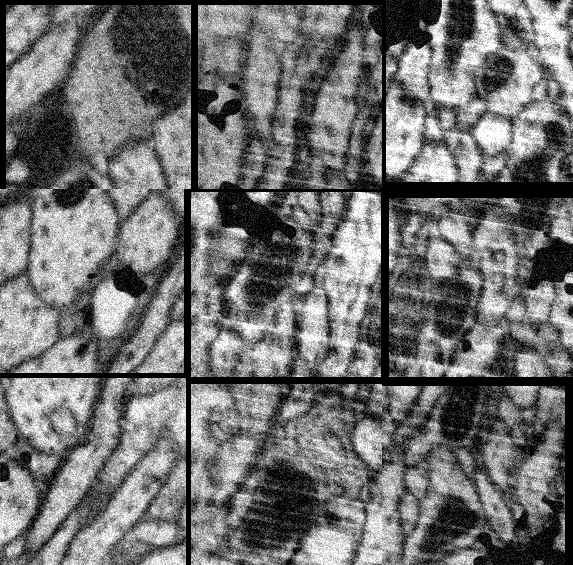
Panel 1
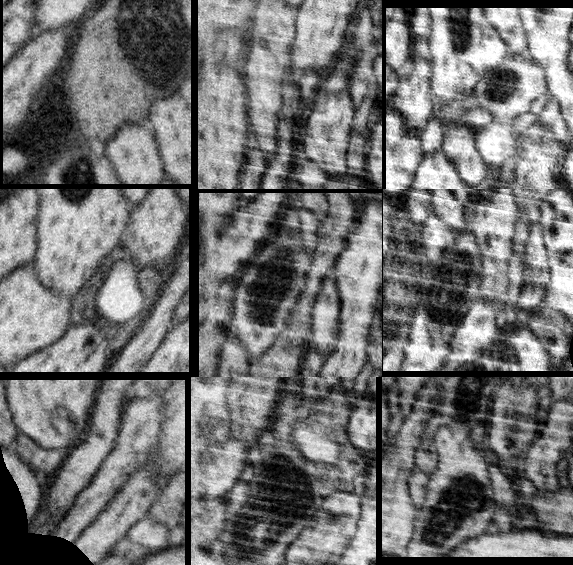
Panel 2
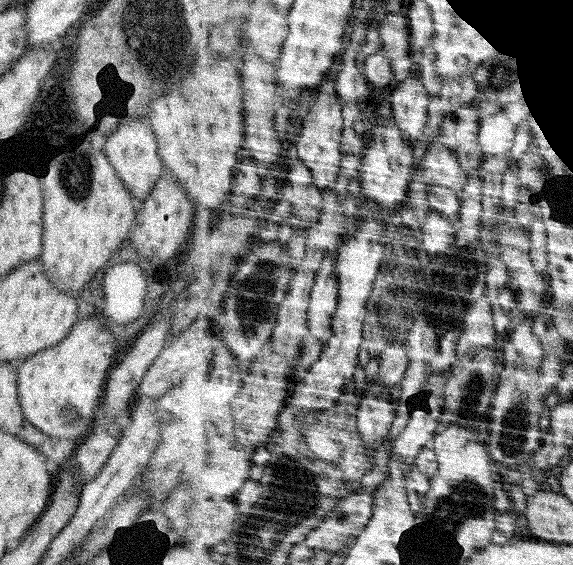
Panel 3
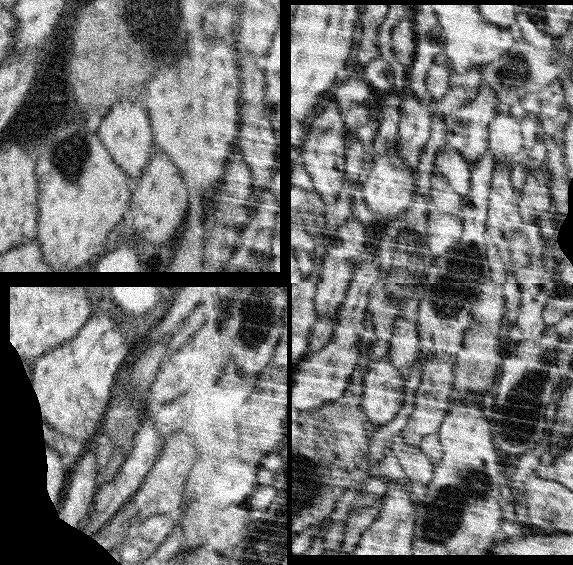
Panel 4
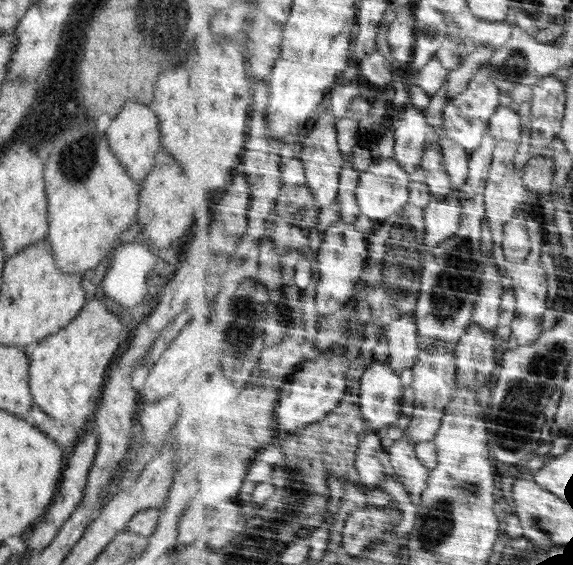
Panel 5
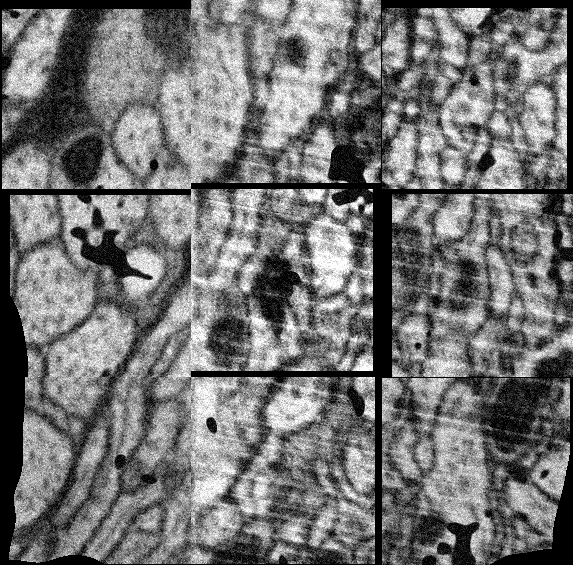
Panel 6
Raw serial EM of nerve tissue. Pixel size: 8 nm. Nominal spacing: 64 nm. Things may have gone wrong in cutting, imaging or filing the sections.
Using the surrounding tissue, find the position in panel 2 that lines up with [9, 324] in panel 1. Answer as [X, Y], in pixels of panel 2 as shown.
[14, 323]

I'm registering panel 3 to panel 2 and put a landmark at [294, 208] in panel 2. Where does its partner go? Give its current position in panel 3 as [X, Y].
[287, 204]

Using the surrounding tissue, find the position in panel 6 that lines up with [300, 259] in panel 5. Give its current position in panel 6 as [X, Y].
[290, 253]

